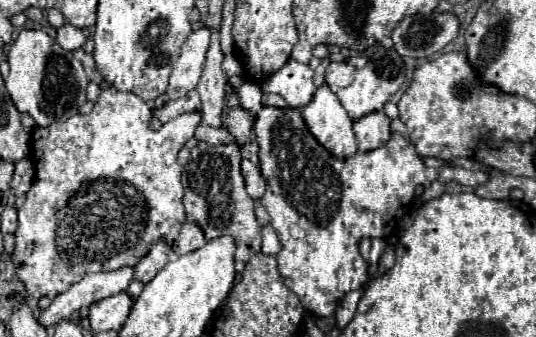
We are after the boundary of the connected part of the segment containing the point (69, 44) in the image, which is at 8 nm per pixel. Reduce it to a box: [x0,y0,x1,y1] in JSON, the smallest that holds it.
[56,23,90,51]

